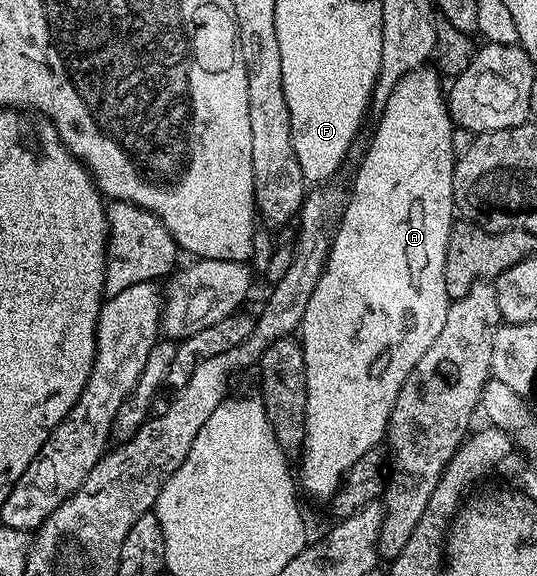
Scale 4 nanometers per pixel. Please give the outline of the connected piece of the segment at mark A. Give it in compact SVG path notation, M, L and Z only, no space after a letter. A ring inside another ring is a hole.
M422 67L415 69L412 73L407 73L397 83L397 87L393 87L393 91L389 95L389 99L385 103L385 107L378 114L379 122L375 125L375 134L371 137L371 142L367 145L367 150L363 153L363 162L359 165L359 170L355 173L355 186L350 186L349 196L347 198L347 208L343 210L343 218L339 221L339 227L335 230L335 237L331 240L331 250L327 256L327 265L323 269L321 279L317 283L317 287L313 291L313 296L309 299L309 307L305 307L305 315L303 316L303 324L301 326L301 344L303 354L305 355L305 383L307 384L307 402L305 403L305 439L301 456L303 456L303 481L301 477L301 485L308 489L315 497L324 497L330 499L334 497L335 492L339 490L343 484L343 476L349 471L349 467L353 467L353 463L357 463L357 459L361 459L361 455L365 455L371 449L376 448L386 438L387 424L389 423L389 415L393 411L393 403L397 403L397 391L401 391L401 383L405 383L405 379L409 379L409 371L413 371L413 367L417 367L417 363L421 360L421 355L425 355L425 351L429 351L429 347L433 344L433 339L437 339L437 335L441 335L441 327L445 327L445 315L449 298L445 291L445 251L447 250L447 237L451 234L451 227L457 217L455 207L455 196L453 195L453 175L455 174L456 155L453 149L453 133L456 126L451 120L451 112L447 109L447 97L445 96L445 85L441 80L441 74L438 68Z

